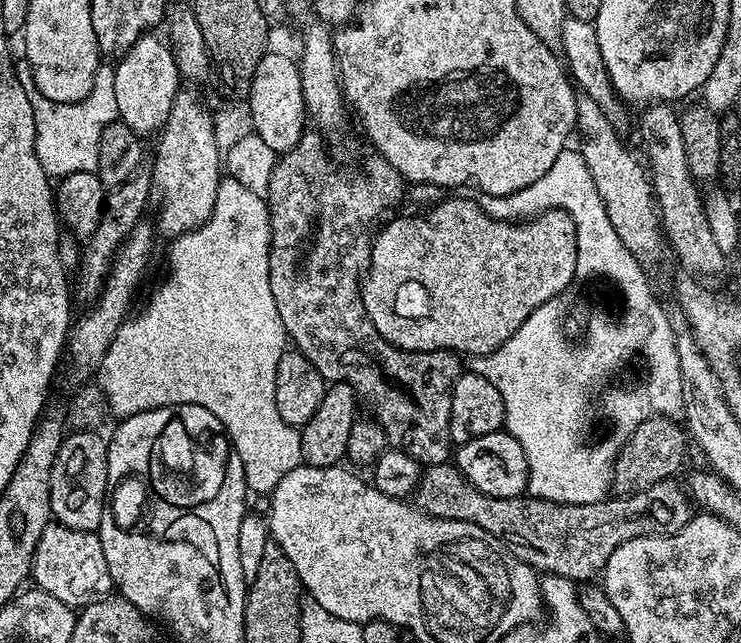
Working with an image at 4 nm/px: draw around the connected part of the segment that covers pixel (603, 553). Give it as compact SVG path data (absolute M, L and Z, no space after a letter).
M445 462L423 469L420 483L416 485L414 504L430 516L482 526L482 530L490 533L519 560L536 569L537 573L561 576L573 582L588 582L593 579L591 576L598 575L611 562L612 555L620 552L622 542L647 536L669 536L688 525L694 515L694 504L685 485L678 481L676 478L663 480L650 486L650 490L642 490L633 496L605 498L593 504L559 504L553 500L540 500L536 496L494 498L490 494L482 494L482 490L469 482L455 463Z

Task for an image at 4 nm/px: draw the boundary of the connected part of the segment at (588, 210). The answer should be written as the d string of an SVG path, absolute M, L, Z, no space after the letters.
M565 150L554 158L554 166L538 178L538 182L530 182L522 190L505 196L491 196L482 191L477 191L474 196L476 205L492 218L499 220L511 220L519 222L533 216L541 216L551 208L561 208L574 218L576 237L578 238L578 252L581 260L602 261L609 259L610 253L616 254L621 251L621 244L614 240L610 218L606 214L606 206L598 194L598 186L594 186L594 178L584 161L583 151Z

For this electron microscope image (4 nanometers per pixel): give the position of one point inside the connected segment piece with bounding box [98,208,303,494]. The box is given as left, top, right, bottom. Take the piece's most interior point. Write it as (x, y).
(210, 336)

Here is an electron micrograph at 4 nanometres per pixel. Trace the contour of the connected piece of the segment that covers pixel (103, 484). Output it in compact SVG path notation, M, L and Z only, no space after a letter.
M76 430L65 435L50 478L53 517L66 527L78 531L96 532L99 529L110 491L108 440L100 437L100 434L96 430Z

